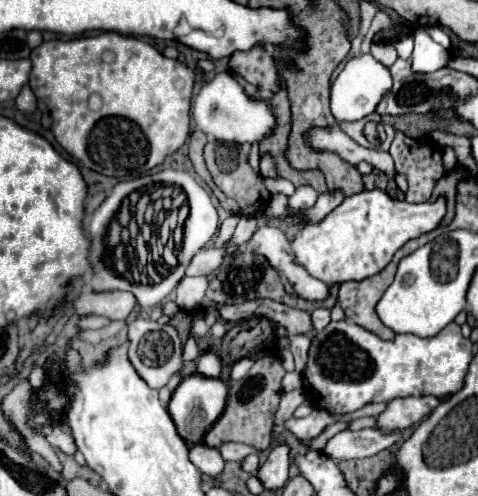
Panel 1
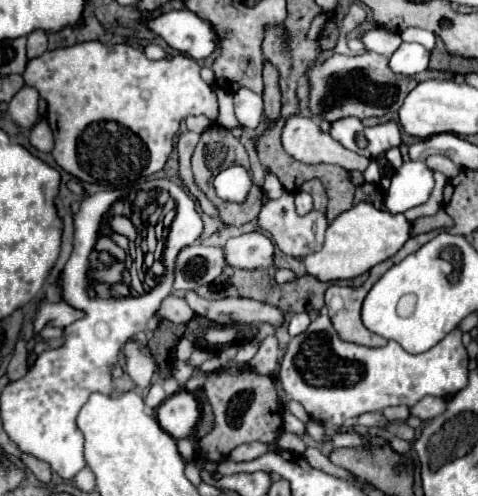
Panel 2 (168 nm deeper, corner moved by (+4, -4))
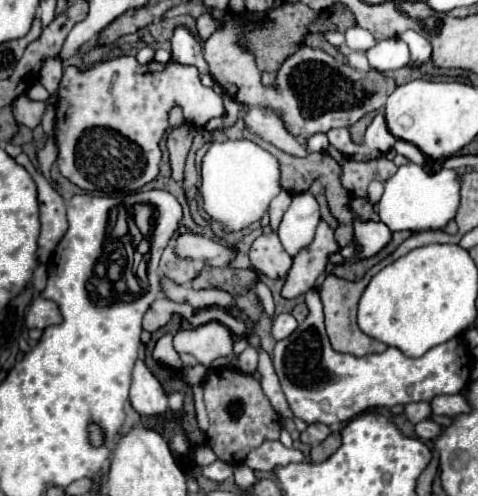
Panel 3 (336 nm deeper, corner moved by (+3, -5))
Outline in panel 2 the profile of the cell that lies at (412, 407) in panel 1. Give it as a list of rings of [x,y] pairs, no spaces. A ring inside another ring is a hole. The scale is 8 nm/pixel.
[[[425,396],[415,406],[411,406],[411,416],[417,416],[423,422],[439,416],[441,412],[445,412],[445,400],[435,396]]]

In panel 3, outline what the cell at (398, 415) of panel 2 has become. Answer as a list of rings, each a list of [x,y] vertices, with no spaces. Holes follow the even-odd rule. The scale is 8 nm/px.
[[[426,401],[406,405],[406,417],[408,417],[412,423],[424,421],[424,419],[428,419],[430,415],[432,415],[432,409],[430,409],[430,403],[426,403]]]

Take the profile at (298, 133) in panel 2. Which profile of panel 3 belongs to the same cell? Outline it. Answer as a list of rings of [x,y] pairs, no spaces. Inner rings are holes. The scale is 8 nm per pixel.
[[[242,105],[242,113],[244,113],[246,129],[250,133],[262,137],[264,141],[272,143],[274,147],[282,149],[288,155],[304,157],[308,153],[304,143],[300,143],[296,137],[286,133],[286,127],[282,125],[282,119],[276,113],[270,113],[270,109]]]

